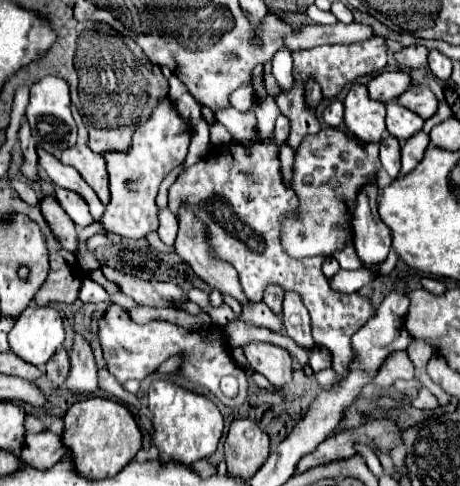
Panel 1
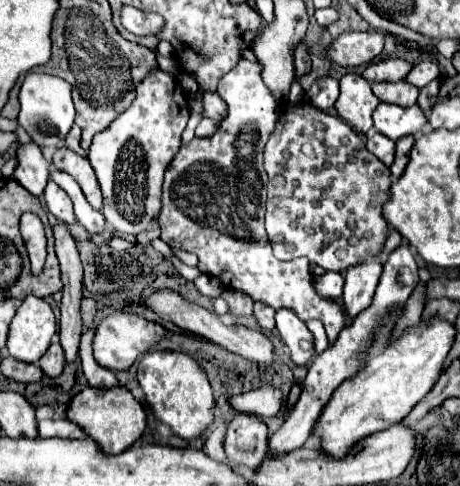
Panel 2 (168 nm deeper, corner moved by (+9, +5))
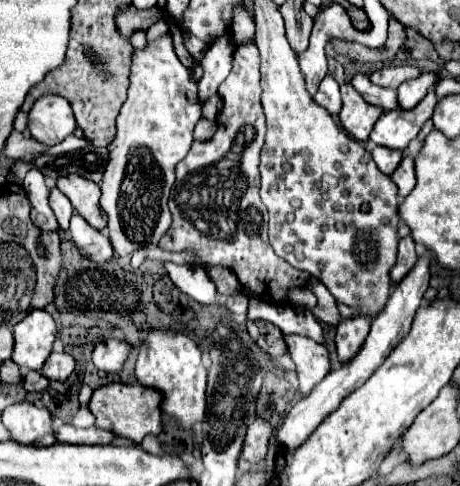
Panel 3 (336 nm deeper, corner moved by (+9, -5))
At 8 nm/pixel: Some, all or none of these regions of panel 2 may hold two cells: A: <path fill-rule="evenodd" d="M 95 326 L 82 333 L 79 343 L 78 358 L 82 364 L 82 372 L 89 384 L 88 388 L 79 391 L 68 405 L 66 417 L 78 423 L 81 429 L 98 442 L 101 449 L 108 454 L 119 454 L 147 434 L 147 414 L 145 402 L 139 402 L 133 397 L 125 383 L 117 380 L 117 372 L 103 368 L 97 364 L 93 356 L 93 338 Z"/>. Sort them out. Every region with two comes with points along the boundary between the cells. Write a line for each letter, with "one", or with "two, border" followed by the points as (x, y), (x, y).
A: two, border (122, 383), (113, 387), (89, 387)

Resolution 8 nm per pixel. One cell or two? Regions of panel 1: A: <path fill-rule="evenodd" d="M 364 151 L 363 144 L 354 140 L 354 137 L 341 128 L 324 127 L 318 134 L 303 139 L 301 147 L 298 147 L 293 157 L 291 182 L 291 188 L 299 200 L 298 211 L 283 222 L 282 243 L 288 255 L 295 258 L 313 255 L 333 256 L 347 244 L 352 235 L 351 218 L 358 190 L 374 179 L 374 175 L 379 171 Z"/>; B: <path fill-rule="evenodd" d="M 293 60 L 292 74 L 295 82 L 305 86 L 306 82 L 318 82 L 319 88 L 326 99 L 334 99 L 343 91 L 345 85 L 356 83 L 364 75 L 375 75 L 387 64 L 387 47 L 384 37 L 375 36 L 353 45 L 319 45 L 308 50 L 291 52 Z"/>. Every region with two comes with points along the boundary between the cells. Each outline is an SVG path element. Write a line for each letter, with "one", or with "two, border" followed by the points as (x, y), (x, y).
A: one
B: one

